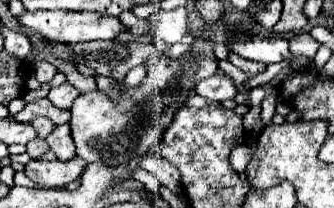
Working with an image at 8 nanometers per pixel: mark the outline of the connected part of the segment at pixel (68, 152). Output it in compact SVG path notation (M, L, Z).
M68 123L56 125L54 131L46 137L46 143L50 145L50 149L56 153L56 157L60 161L68 161L76 155L76 147L74 147L74 141L70 137L70 125Z

